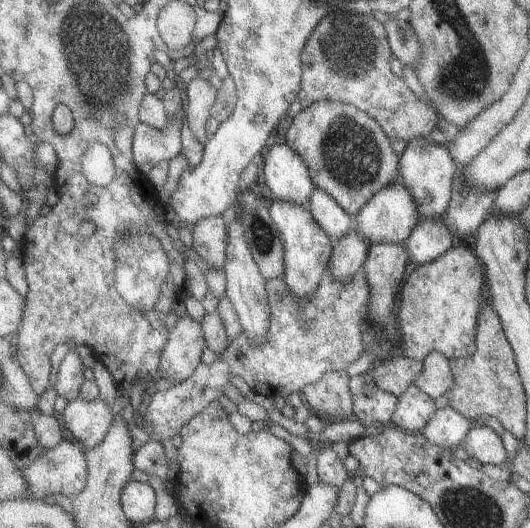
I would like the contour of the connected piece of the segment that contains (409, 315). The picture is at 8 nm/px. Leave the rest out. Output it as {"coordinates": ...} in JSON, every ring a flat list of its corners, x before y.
{"coordinates":[[464,244,454,245,436,260,409,268,398,291,395,311,402,337,402,355,419,361,429,352,439,352,448,360,473,355,476,350,477,316,486,301,485,286,482,264]]}

